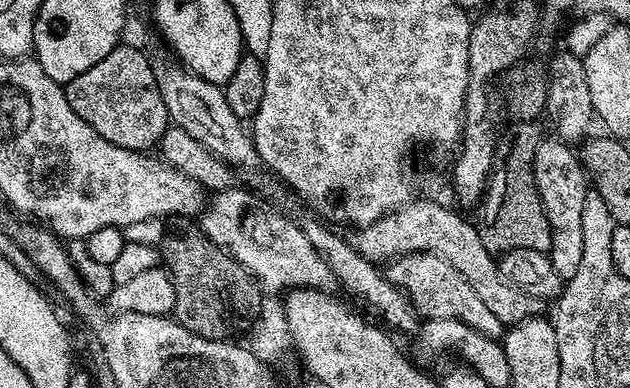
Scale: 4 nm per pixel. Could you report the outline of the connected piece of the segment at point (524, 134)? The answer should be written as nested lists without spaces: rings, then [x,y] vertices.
[[[537,121],[514,122],[505,127],[494,153],[494,163],[486,181],[486,191],[476,207],[476,225],[480,240],[492,252],[505,252],[516,248],[532,248],[536,252],[549,251],[552,232],[548,216],[542,210],[540,192],[534,179],[536,148],[541,144],[544,131]]]

